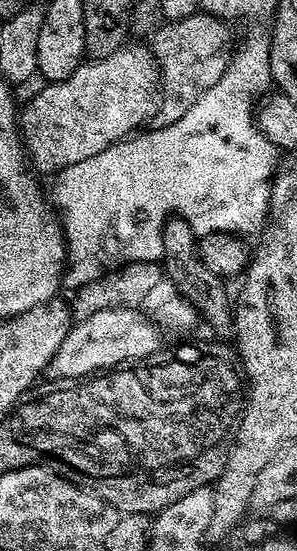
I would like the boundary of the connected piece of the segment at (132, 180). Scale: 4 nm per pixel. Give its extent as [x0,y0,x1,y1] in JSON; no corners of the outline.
[50,39,278,289]

